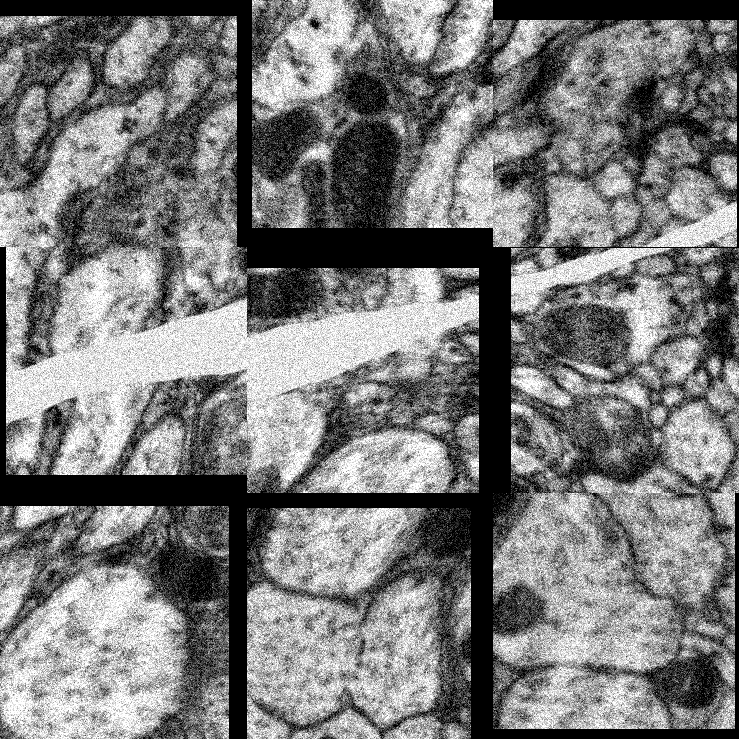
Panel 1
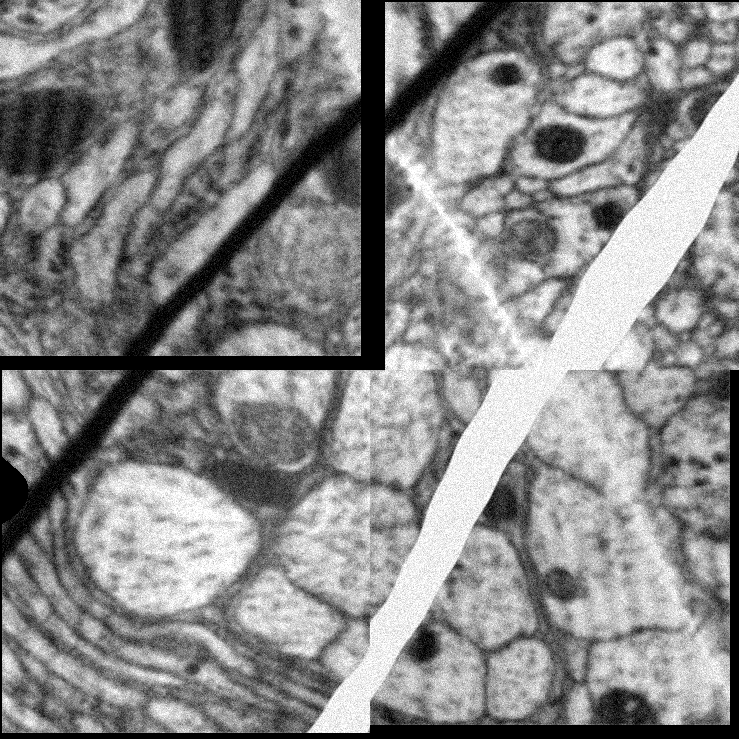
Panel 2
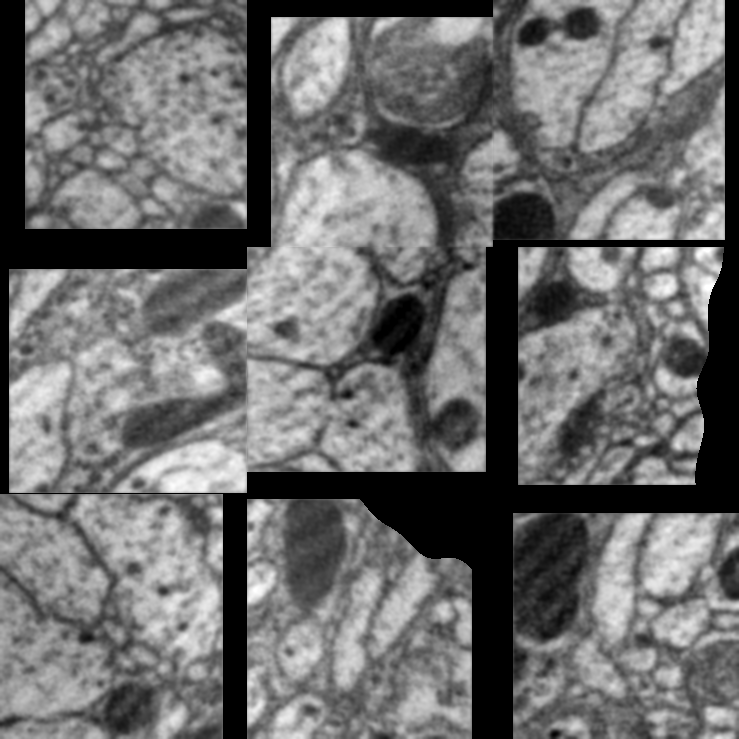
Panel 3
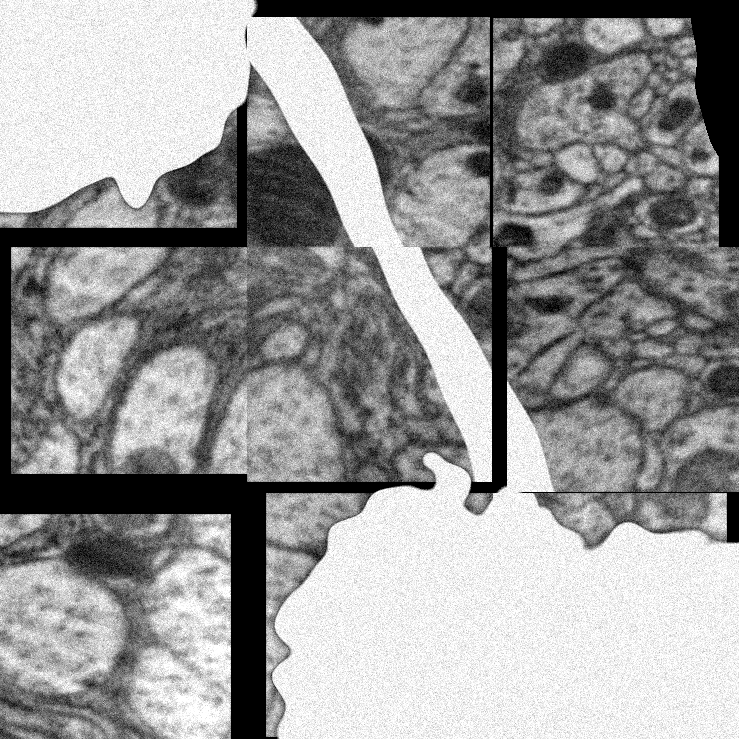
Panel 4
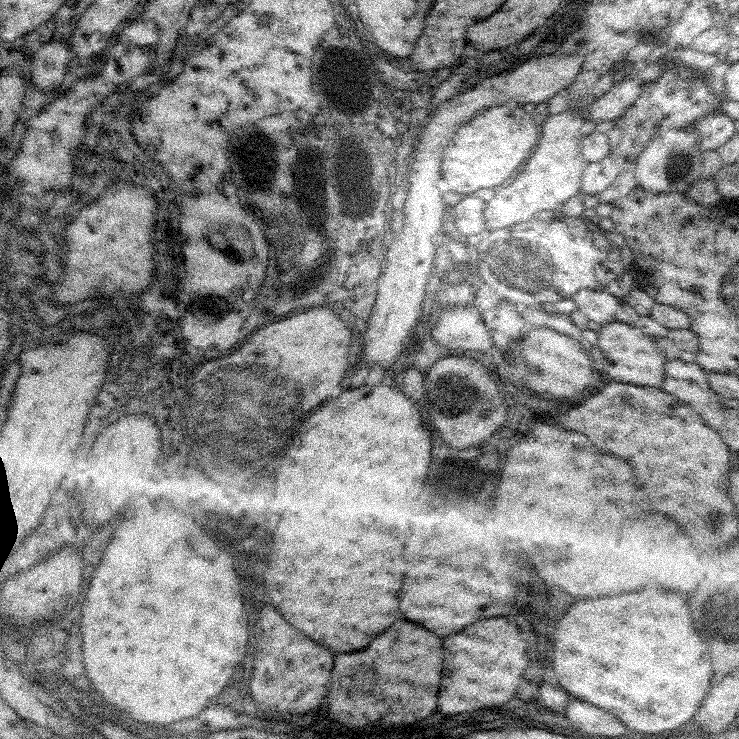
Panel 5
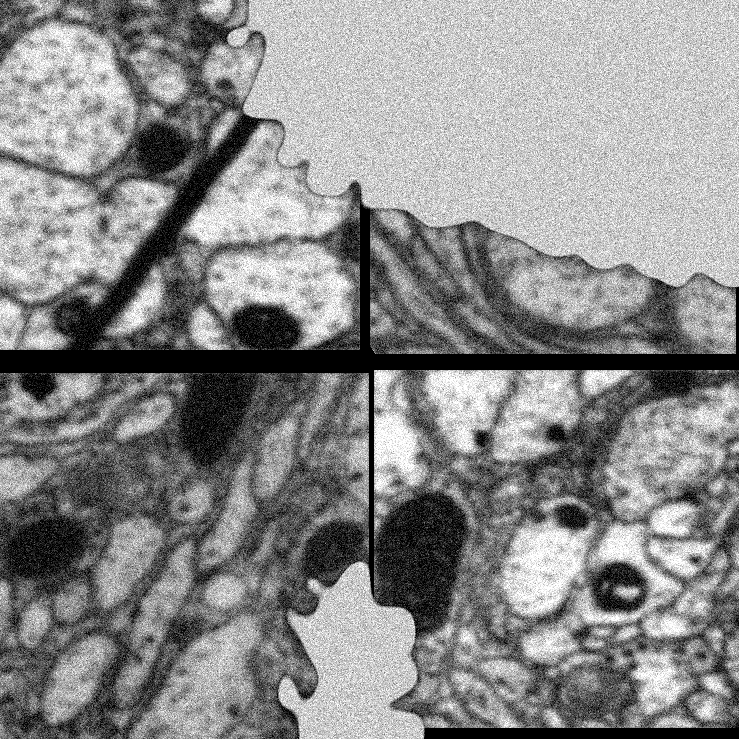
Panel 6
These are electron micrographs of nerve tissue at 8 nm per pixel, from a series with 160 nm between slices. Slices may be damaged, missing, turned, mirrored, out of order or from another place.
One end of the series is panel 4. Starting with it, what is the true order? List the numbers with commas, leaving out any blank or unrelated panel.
4, 2, 6, 3, 1, 5

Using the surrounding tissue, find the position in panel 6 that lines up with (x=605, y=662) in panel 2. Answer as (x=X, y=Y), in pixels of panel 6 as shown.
(x=235, y=275)

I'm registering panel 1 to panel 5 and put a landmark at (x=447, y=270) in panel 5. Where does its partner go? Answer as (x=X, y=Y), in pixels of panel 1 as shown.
(x=467, y=354)

